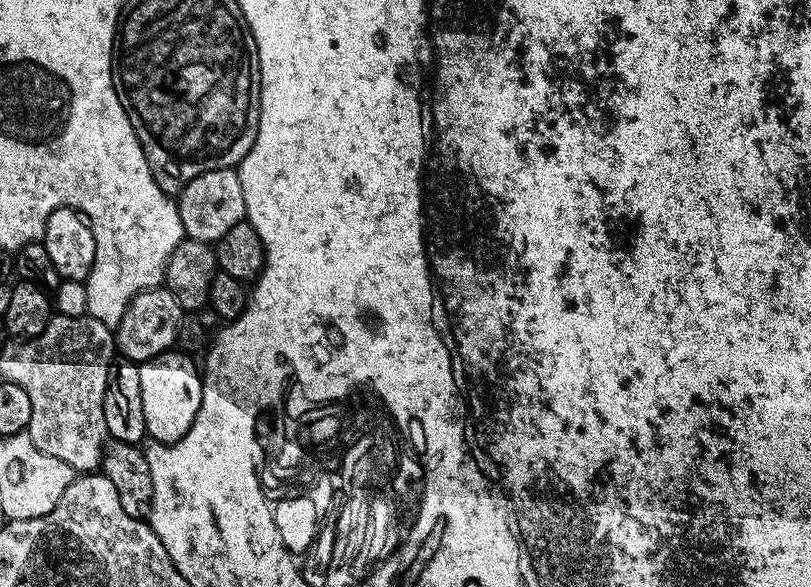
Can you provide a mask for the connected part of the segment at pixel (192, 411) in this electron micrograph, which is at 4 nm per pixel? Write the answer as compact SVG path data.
M169 350L152 360L140 364L142 378L142 414L146 414L148 436L157 444L178 442L190 430L198 410L202 406L201 369L191 355L179 350Z

